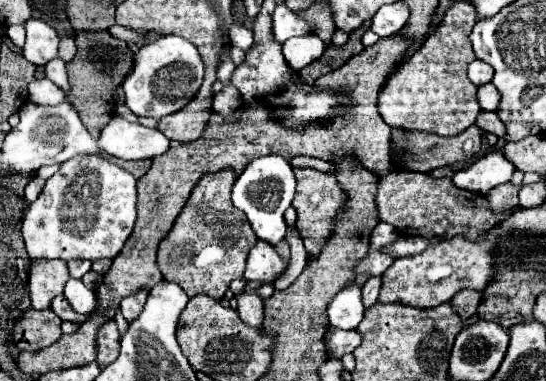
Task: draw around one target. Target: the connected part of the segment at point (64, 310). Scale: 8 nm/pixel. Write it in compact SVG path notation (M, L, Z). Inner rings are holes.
M64 294L56 296L56 298L52 300L50 308L52 308L62 320L70 320L70 322L76 322L76 324L82 324L82 322L86 322L86 320L90 318L90 314L76 314L76 312L72 310L72 306L68 304L68 300L66 300Z

